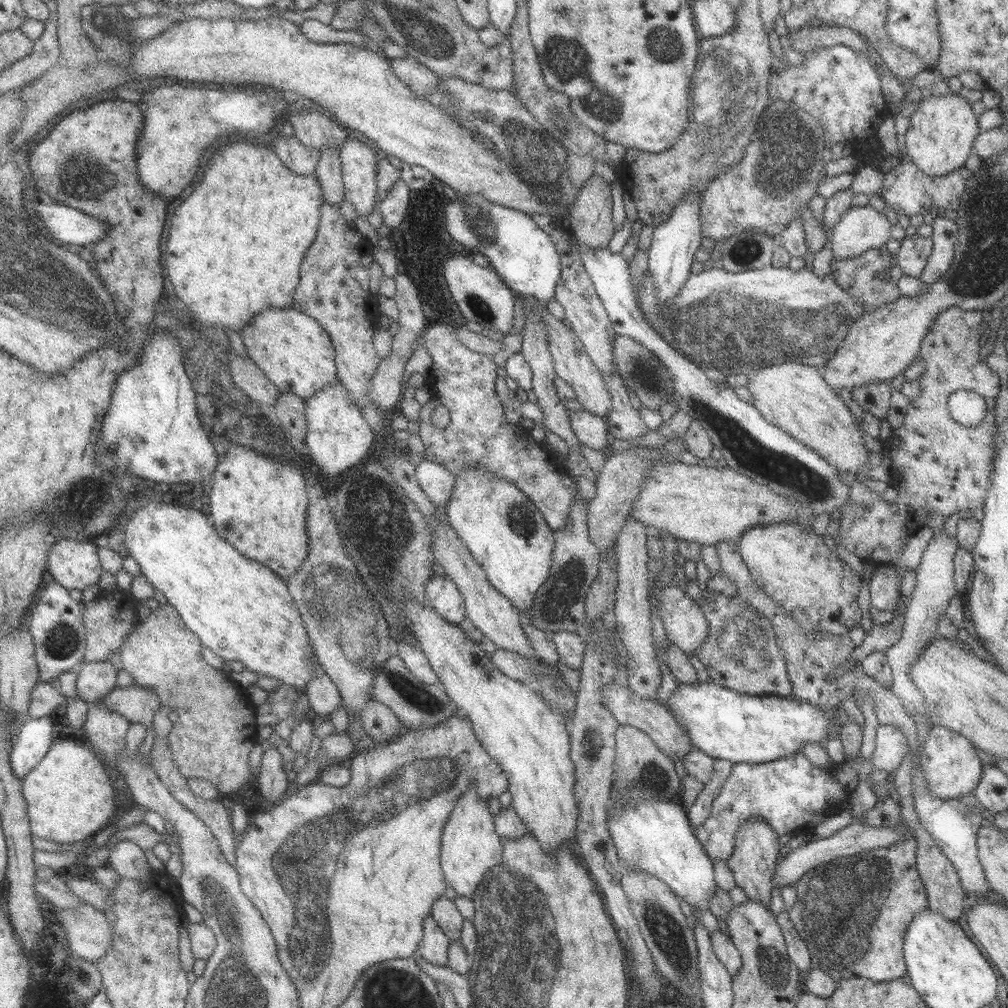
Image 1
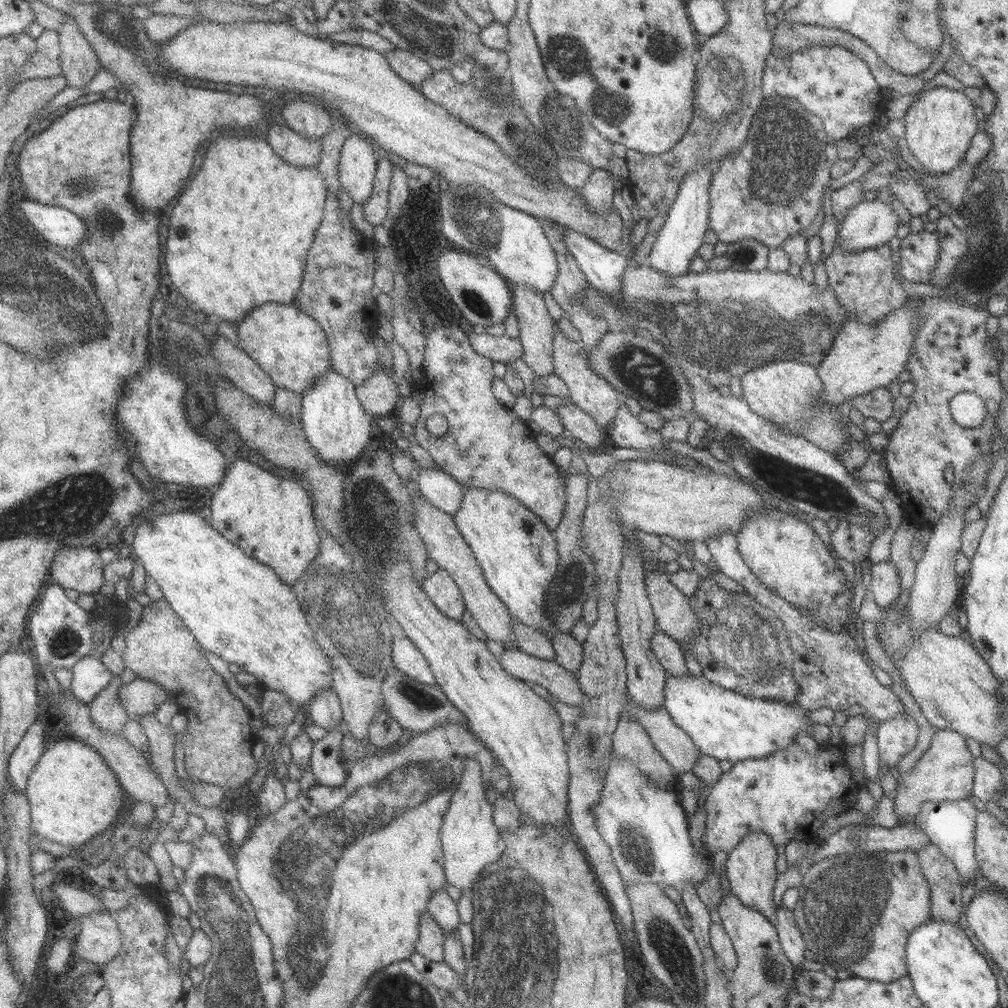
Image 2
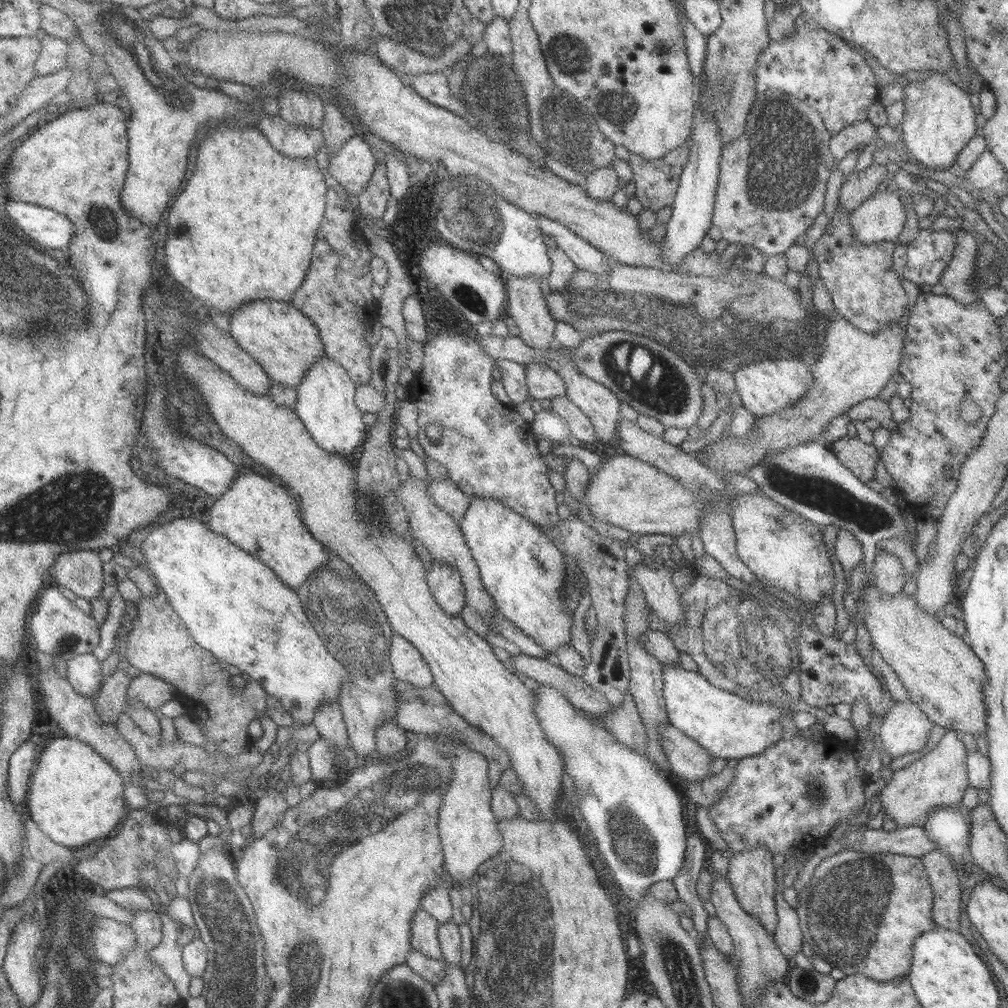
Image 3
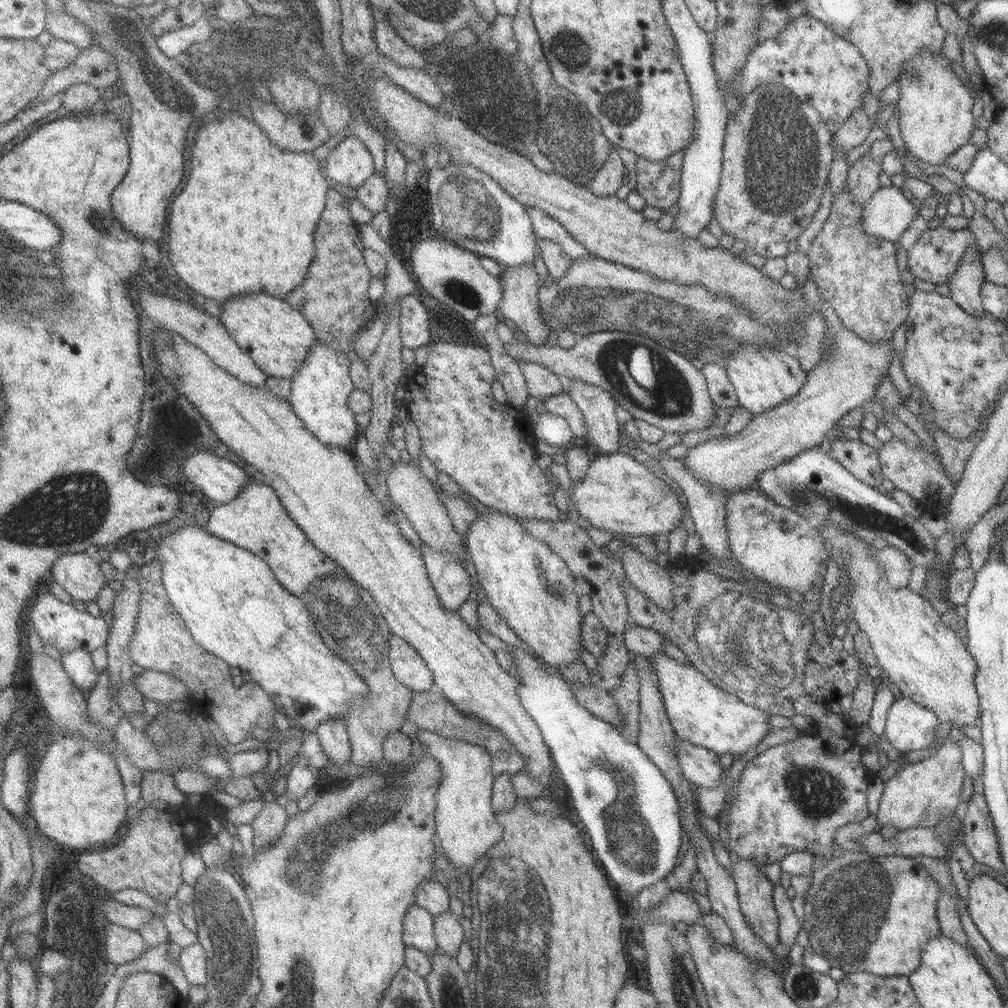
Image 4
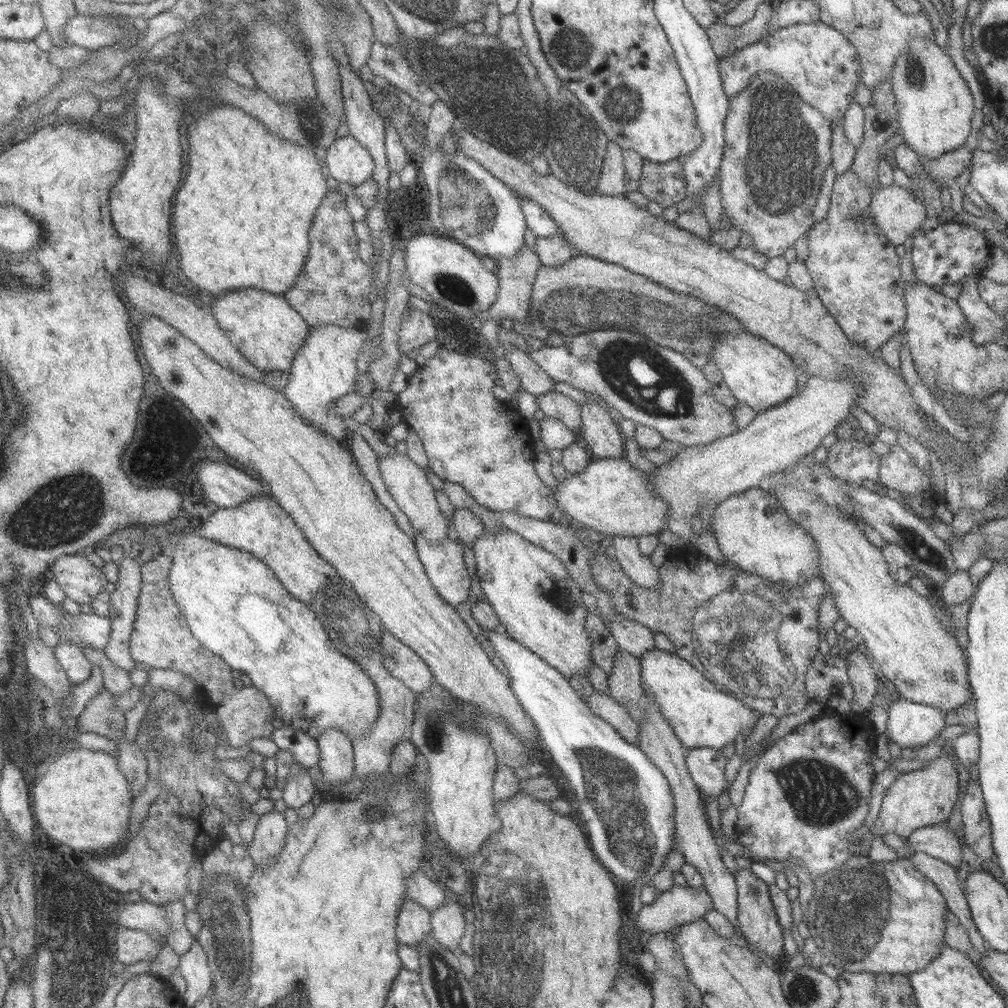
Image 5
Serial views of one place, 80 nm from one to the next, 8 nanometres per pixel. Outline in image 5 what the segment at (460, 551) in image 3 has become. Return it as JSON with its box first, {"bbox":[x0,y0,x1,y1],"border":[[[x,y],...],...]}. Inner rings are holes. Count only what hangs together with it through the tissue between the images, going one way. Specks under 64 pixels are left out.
{"bbox":[378,454,449,542],"border":[[[387,454],[379,457],[378,466],[381,477],[387,486],[388,492],[397,502],[400,510],[410,519],[411,525],[419,535],[440,542],[448,537],[449,518],[444,517],[443,512],[438,507],[432,484],[426,479],[425,469],[420,468],[408,455]]]}

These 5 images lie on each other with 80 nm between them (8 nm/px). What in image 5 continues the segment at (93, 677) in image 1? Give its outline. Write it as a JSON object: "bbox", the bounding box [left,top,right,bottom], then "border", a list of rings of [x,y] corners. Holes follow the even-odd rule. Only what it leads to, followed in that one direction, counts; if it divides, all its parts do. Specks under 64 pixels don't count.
{"bbox":[55,641,94,683],"border":[[[61,641],[55,652],[74,683],[86,682],[94,674],[94,663],[80,644]]]}

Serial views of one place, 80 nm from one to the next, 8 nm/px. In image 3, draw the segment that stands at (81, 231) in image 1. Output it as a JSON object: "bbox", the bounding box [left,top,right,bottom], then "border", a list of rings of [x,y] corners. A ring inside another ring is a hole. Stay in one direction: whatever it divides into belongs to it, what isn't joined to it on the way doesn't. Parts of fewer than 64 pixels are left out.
{"bbox":[6,198,76,248],"border":[[[15,198],[10,199],[6,212],[6,218],[34,242],[46,248],[71,248],[76,227],[67,214]]]}

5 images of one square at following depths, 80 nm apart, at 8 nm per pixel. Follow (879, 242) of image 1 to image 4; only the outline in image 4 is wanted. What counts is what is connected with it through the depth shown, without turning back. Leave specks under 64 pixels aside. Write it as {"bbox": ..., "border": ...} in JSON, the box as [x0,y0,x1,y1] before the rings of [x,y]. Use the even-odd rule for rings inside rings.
{"bbox":[863,185,919,242],"border":[[[889,185],[880,187],[863,205],[863,227],[870,235],[898,242],[919,214],[905,188]]]}

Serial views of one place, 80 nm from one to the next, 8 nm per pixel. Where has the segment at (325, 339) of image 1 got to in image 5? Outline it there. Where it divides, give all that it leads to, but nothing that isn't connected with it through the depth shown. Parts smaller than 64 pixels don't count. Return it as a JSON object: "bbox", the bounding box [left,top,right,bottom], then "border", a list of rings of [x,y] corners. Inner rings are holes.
{"bbox":[211,288,312,373],"border":[[[242,288],[226,292],[212,302],[211,312],[220,321],[226,335],[235,342],[242,354],[268,373],[292,370],[299,352],[312,336],[312,326],[284,295],[262,288]]]}

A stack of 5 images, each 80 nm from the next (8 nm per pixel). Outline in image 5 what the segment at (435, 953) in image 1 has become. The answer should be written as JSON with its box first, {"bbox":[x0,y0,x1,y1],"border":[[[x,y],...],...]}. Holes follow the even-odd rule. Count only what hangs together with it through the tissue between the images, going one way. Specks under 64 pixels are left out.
{"bbox":[396,899,433,946],"border":[[[404,899],[397,916],[396,938],[400,943],[416,946],[433,932],[431,911],[412,899]]]}

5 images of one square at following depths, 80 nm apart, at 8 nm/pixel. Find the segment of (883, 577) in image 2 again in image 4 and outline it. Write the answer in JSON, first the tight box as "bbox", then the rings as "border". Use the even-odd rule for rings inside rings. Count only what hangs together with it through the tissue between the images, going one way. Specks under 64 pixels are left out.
{"bbox":[876,545,913,588],"border":[[[886,545],[876,551],[879,563],[884,567],[889,583],[894,588],[904,588],[910,582],[913,564],[906,553],[899,548]]]}

